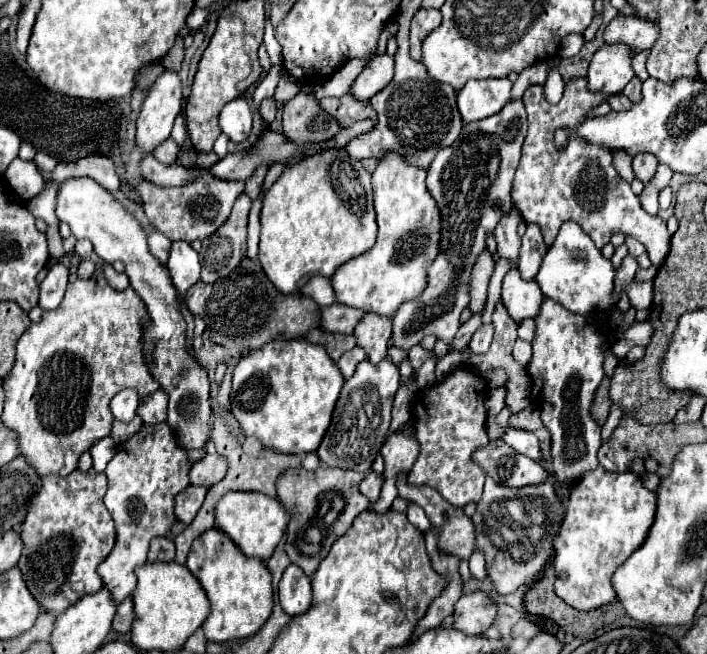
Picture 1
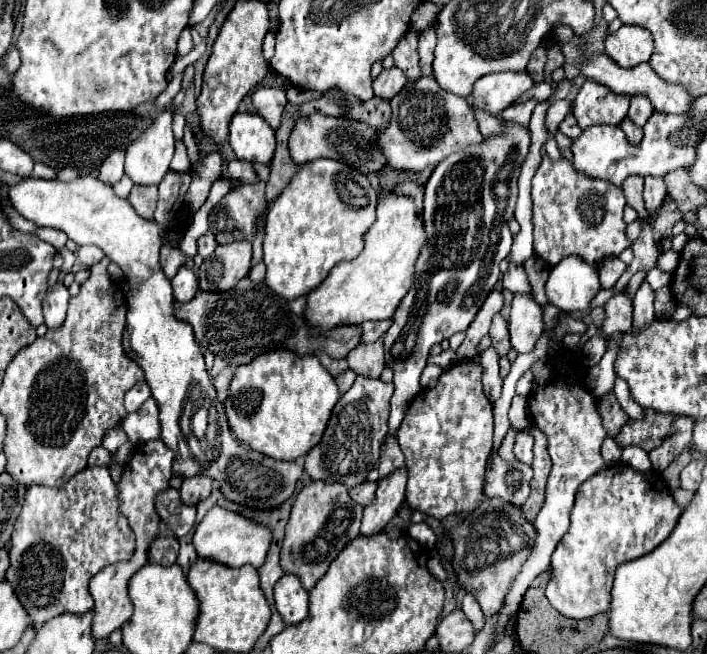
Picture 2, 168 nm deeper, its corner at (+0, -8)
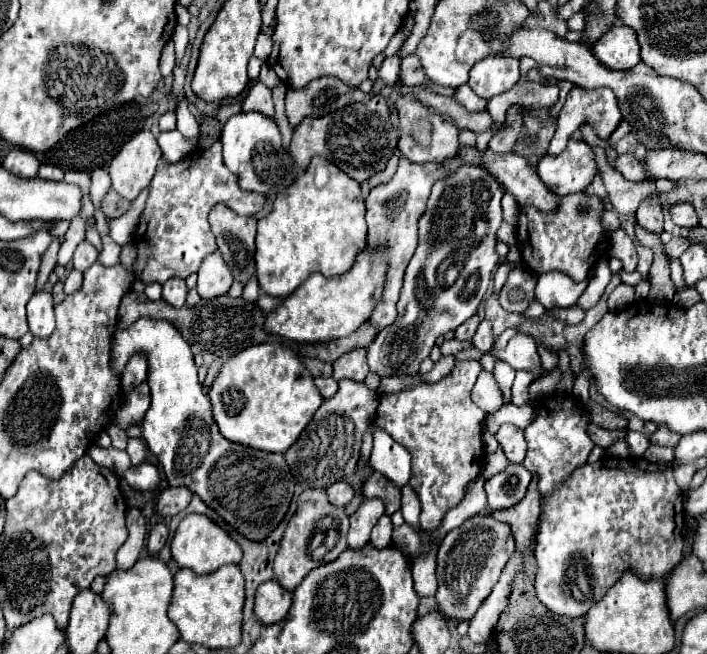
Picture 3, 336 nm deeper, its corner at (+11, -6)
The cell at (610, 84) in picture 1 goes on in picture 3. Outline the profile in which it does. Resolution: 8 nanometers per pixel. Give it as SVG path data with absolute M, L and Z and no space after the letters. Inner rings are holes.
M574 87L568 97L566 97L566 103L560 111L560 117L558 117L558 127L556 127L556 133L550 141L550 147L546 149L546 155L560 155L564 149L566 149L566 141L570 139L570 135L580 129L582 125L590 125L594 129L594 133L600 137L600 139L608 139L612 135L612 131L620 125L620 109L618 109L618 101L616 101L616 95L608 89L608 87L602 87L602 89L582 89L582 87Z

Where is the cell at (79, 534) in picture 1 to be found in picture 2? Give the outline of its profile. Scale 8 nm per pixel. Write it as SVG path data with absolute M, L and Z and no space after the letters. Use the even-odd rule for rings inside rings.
M87 467L87 469L83 469L83 473L77 473L75 477L71 477L71 481L67 481L67 485L61 485L59 489L45 487L45 485L31 485L29 487L25 503L23 503L23 509L21 509L21 513L17 517L17 523L15 523L15 529L13 529L13 535L11 535L11 549L9 549L11 567L7 571L7 581L13 585L17 597L23 603L23 607L27 609L33 625L41 627L43 623L47 623L49 619L53 619L57 615L63 615L63 613L85 613L85 611L93 609L93 597L89 593L89 579L93 575L97 575L103 567L107 567L111 563L117 563L117 561L125 561L127 557L131 557L133 551L135 551L135 535L129 529L127 519L123 515L119 515L119 511L117 511L117 487L115 487L115 481L109 475L109 469L107 467Z

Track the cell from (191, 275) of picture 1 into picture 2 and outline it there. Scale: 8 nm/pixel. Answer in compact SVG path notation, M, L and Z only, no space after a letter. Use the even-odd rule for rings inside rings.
M181 267L177 271L177 275L171 279L171 285L173 285L173 295L177 301L181 303L187 303L195 297L195 293L199 291L197 287L197 275L191 267Z

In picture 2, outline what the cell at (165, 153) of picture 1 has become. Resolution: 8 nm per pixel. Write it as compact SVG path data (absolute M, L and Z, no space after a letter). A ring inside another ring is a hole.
M177 141L177 143L175 143L175 157L173 157L173 161L171 161L171 169L183 173L183 171L189 169L189 167L191 167L191 163L189 163L189 159L187 159L185 145L183 145L183 141Z

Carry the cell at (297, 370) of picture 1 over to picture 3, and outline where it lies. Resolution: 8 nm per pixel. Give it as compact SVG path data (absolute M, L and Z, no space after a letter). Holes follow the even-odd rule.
M284 343L254 345L230 357L212 383L208 397L222 437L270 453L284 453L324 401L310 371Z

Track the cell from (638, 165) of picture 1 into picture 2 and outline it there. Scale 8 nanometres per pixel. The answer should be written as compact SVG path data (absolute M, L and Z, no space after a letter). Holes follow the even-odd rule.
M645 177L643 199L645 199L647 209L659 207L661 201L665 199L665 195L667 195L667 189L665 189L665 181L661 177Z

